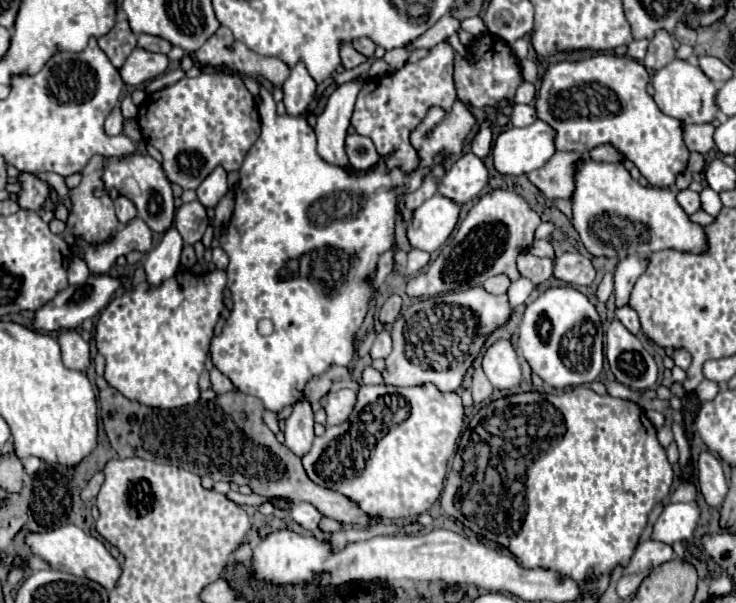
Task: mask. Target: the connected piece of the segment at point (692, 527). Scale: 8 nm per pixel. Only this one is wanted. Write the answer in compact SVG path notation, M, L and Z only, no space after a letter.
M696 500L668 504L654 524L652 538L666 544L686 542L696 532L698 522L700 522L700 506Z

